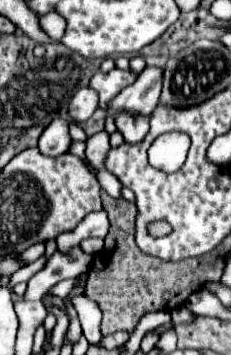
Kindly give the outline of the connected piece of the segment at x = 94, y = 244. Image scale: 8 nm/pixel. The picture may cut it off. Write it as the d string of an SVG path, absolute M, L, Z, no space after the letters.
M92 237L92 239L84 239L80 245L82 245L82 251L84 251L84 253L88 253L88 255L96 255L96 253L102 249L104 241L98 239L98 237Z

